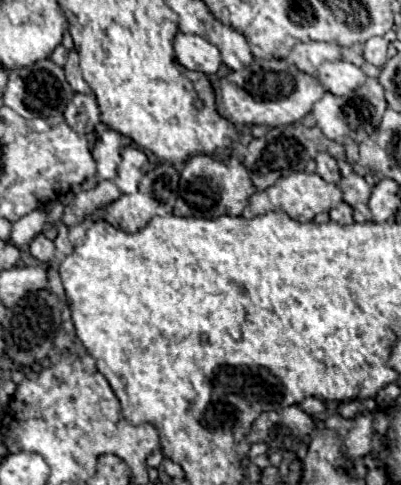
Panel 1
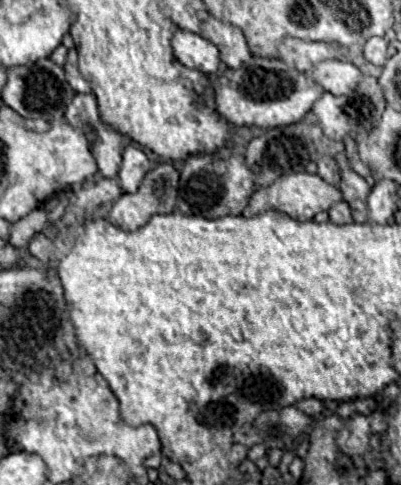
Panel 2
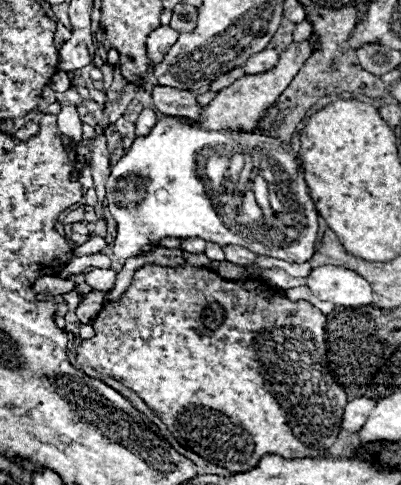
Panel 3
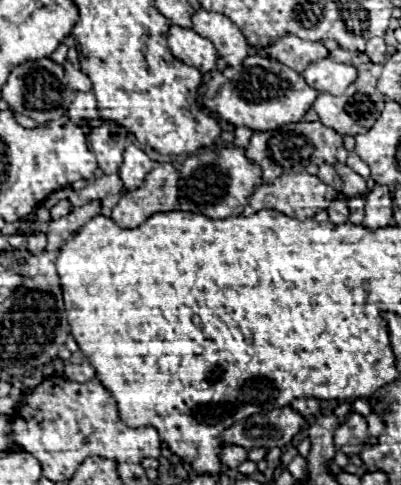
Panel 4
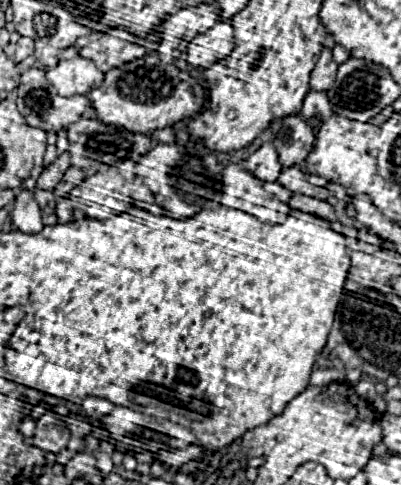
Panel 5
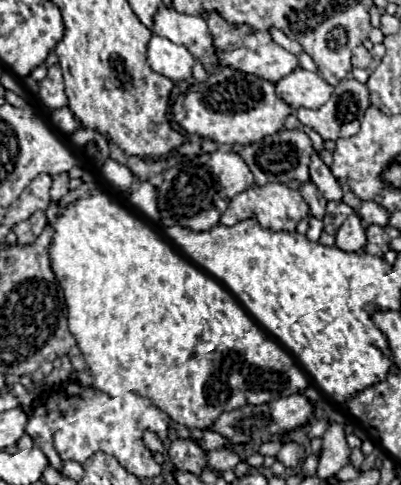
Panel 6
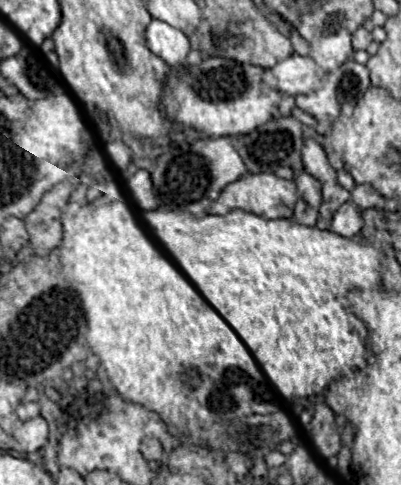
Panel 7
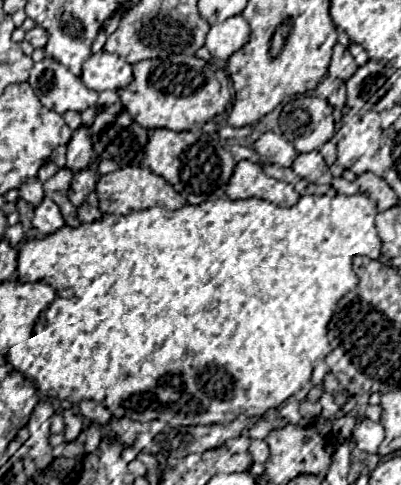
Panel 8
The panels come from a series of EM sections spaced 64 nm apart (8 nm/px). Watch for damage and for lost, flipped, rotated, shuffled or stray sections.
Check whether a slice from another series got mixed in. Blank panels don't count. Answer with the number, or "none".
3

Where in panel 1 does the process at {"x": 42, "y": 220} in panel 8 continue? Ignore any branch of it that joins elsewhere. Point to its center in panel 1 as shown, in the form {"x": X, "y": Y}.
{"x": 388, "y": 197}

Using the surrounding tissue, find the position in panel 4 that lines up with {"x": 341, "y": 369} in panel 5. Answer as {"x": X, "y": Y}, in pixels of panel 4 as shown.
{"x": 59, "y": 369}

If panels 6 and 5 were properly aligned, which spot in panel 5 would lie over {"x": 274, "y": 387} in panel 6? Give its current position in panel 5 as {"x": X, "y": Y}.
{"x": 144, "y": 401}

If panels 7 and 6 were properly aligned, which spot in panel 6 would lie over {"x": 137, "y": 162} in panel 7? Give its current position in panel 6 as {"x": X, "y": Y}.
{"x": 142, "y": 176}

